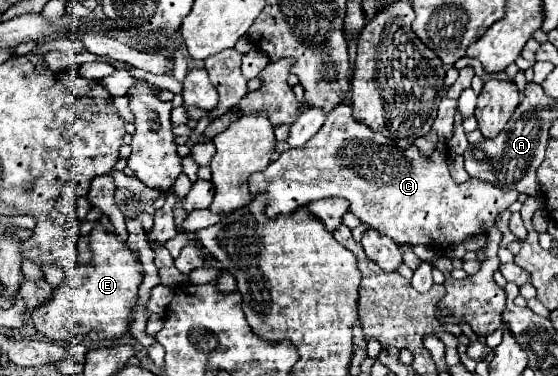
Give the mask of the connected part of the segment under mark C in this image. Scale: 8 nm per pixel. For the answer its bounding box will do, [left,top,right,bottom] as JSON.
[250,103,518,251]

